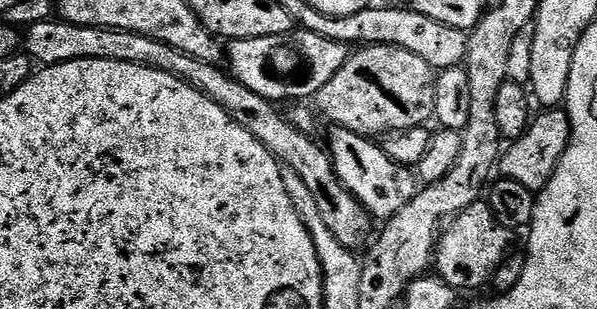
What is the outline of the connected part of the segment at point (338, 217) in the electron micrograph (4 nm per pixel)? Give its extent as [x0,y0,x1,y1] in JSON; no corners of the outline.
[23,19,374,251]

